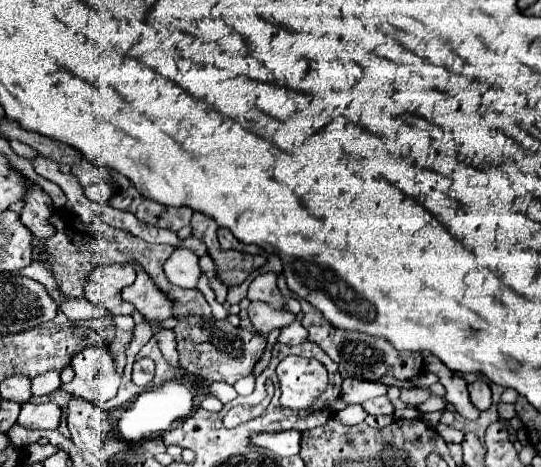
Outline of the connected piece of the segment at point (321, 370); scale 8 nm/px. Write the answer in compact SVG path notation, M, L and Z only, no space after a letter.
M286 357L276 367L276 375L280 381L282 397L280 403L284 409L292 411L310 411L315 403L328 387L328 371L318 359L304 359L304 357Z

